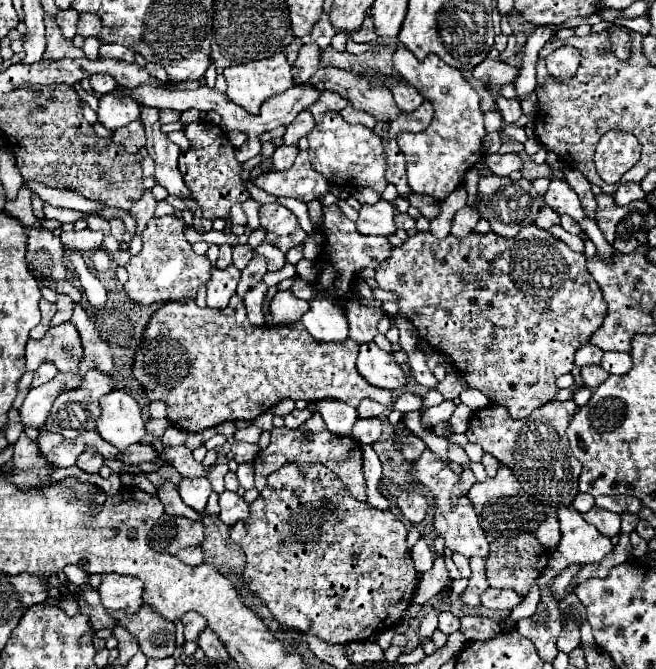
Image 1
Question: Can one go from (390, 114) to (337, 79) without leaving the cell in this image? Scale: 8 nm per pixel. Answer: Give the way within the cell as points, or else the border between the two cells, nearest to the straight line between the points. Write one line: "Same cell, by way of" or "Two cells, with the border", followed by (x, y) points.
Same cell, by way of (363, 101), (355, 89)

